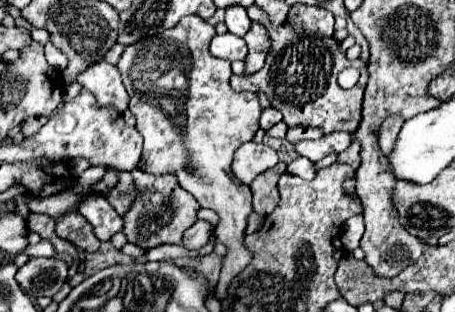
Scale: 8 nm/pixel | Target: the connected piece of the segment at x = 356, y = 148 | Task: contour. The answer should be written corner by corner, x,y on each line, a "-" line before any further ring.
353,141
353,147
347,147
347,151
343,151
343,153
339,155
339,163
347,163
347,165
351,165
353,169
357,169
359,163
361,163
359,151
361,151
361,145
359,145
357,141

